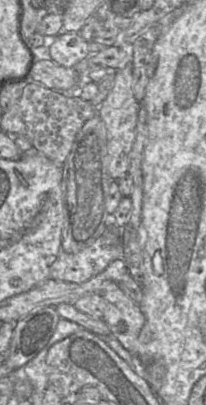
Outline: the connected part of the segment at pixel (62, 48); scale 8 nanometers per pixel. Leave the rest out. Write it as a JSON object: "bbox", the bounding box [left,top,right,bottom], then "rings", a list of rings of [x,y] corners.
{"bbox":[47,31,89,68],"rings":[[[64,31],[49,40],[47,52],[56,64],[74,68],[89,54],[88,44],[79,32]]]}

